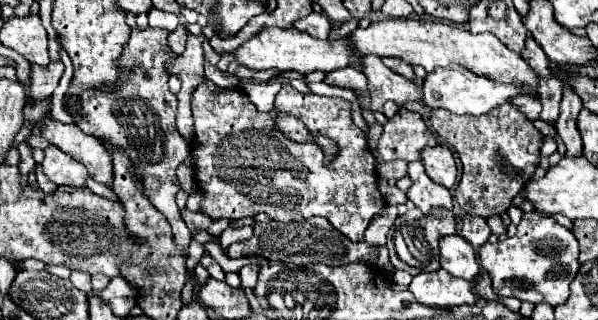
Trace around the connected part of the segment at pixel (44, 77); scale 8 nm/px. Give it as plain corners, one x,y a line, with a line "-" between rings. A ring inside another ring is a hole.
62,60
50,62
48,66
32,66
32,88
26,90
26,94
30,94
36,102
48,98
58,86
62,74
64,74

